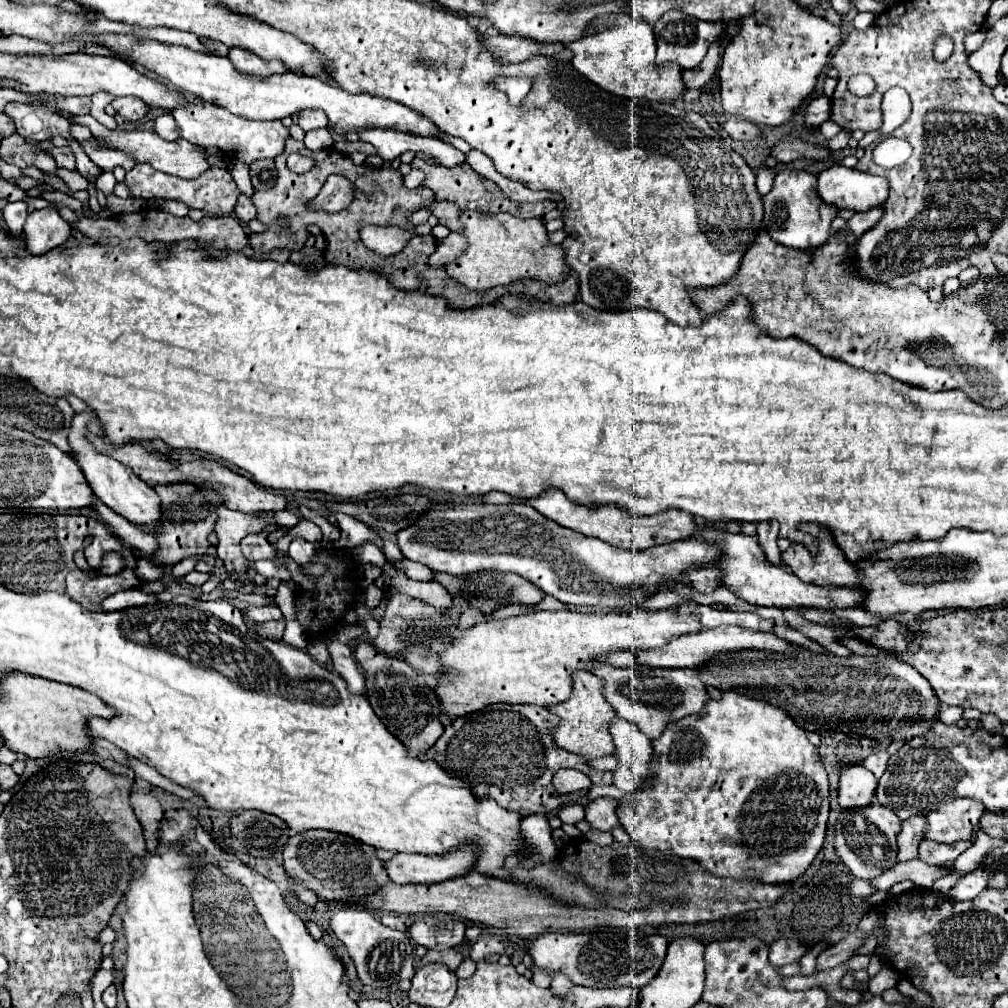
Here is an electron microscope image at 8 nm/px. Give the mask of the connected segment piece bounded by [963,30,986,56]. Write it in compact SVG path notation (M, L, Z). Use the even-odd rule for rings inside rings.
M980 30L980 32L974 32L974 34L970 34L970 36L966 36L964 38L964 46L966 46L966 54L970 56L972 52L976 52L980 46L982 46L982 42L984 42L984 30Z

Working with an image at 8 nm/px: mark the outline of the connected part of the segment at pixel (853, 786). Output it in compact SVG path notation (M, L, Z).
M862 764L846 766L840 774L838 802L844 810L870 806L876 802L876 788L878 788L878 778Z

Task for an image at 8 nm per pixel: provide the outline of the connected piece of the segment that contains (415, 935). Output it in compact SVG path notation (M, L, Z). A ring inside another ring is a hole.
M424 916L410 928L410 938L426 946L428 950L446 950L456 948L464 942L464 930L466 924L454 918L438 918L438 916Z

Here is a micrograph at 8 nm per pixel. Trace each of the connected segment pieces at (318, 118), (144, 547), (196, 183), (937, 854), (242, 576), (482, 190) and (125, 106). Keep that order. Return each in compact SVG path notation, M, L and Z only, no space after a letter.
M306 110L298 114L298 124L304 132L316 130L316 128L326 128L328 126L328 118L322 110Z
M96 502L94 504L94 510L102 516L102 520L116 532L116 536L130 548L136 548L148 556L152 556L156 550L158 550L158 542L154 536L146 534L144 530L136 528L134 524L130 524L126 518L122 518L120 514L112 512L106 504L102 502Z
M138 162L132 170L126 172L124 184L128 186L132 198L142 198L142 200L150 200L150 198L178 200L178 202L184 202L188 208L204 210L208 216L224 216L224 214L230 216L234 212L236 200L241 194L238 186L234 184L230 172L224 170L224 168L210 168L196 180L182 180L182 178L158 172L146 162Z
M924 840L919 846L918 858L930 865L943 865L954 862L962 852L972 845L970 840L960 841L954 844L944 844Z
M218 506L218 522L216 522L216 534L220 538L220 544L216 548L218 558L224 562L224 568L228 572L228 578L232 582L252 584L248 580L248 560L244 558L240 550L240 540L248 534L260 532L267 524L271 523L271 516L258 517L244 512L232 512L226 506Z
M414 158L412 160L412 168L422 168L426 172L426 180L424 186L430 188L436 194L436 200L442 202L456 202L460 210L474 210L474 212L484 212L484 214L498 214L498 212L506 212L518 218L544 218L546 212L556 208L556 202L552 200L542 200L542 202L512 202L510 198L504 196L504 192L492 182L482 178L480 174L476 174L468 164L458 164L454 168L446 168L446 166L428 166L422 158Z
M124 96L124 98L116 98L112 102L116 114L120 114L122 118L130 120L130 122L138 122L142 120L146 114L148 114L148 104L144 104L142 100L138 98L130 98L130 96Z

